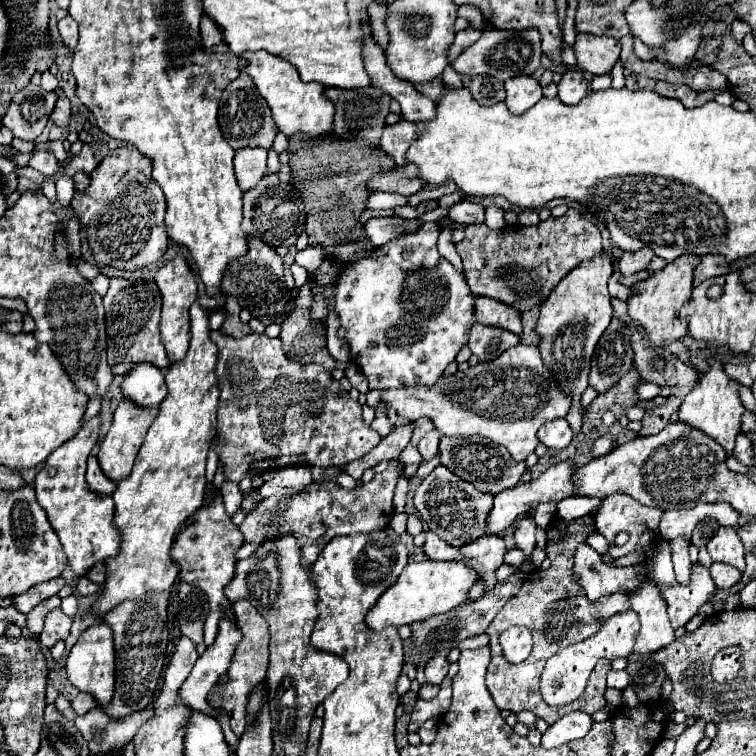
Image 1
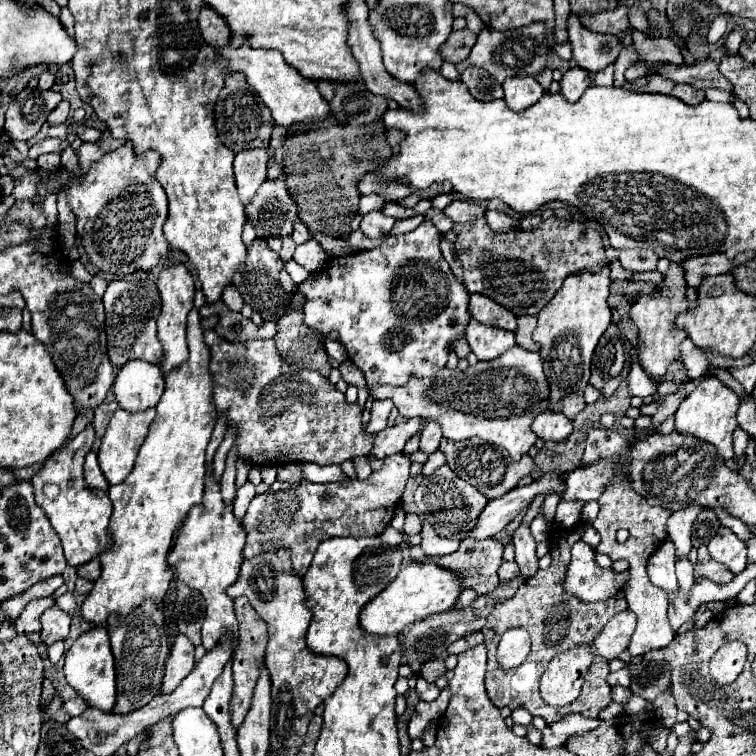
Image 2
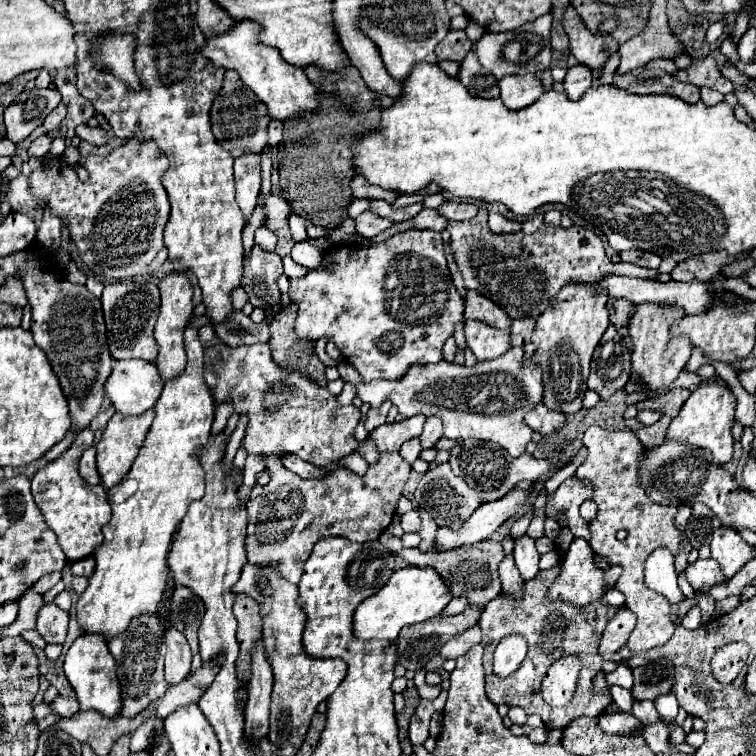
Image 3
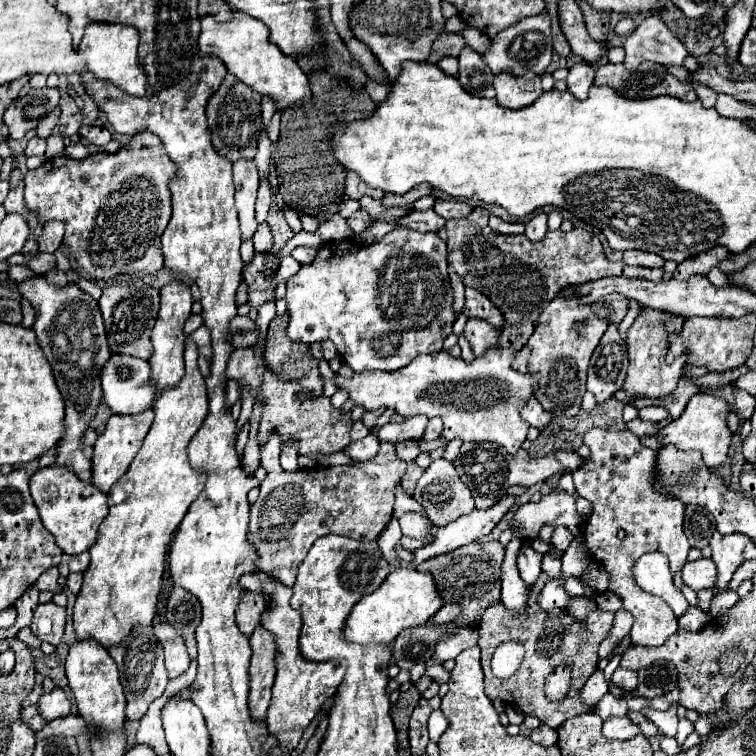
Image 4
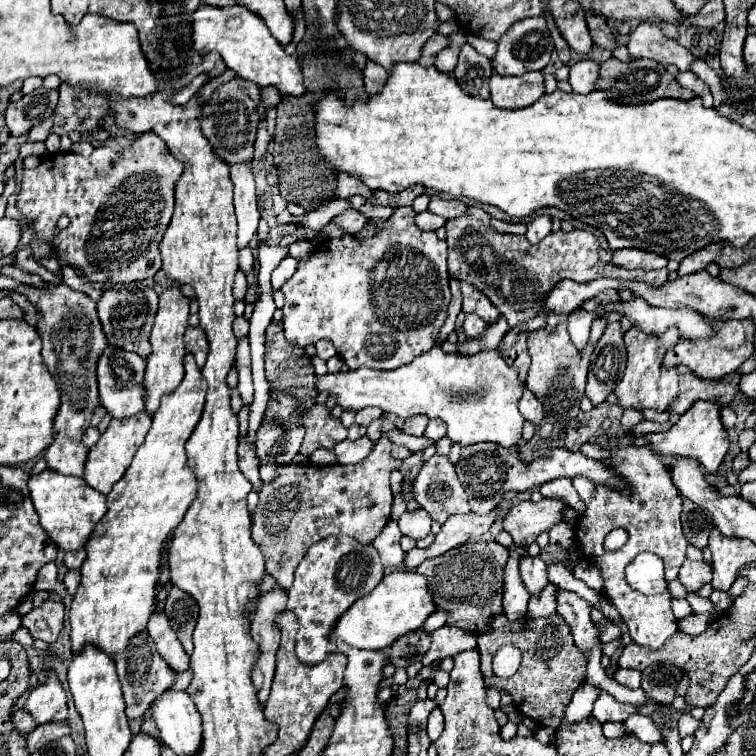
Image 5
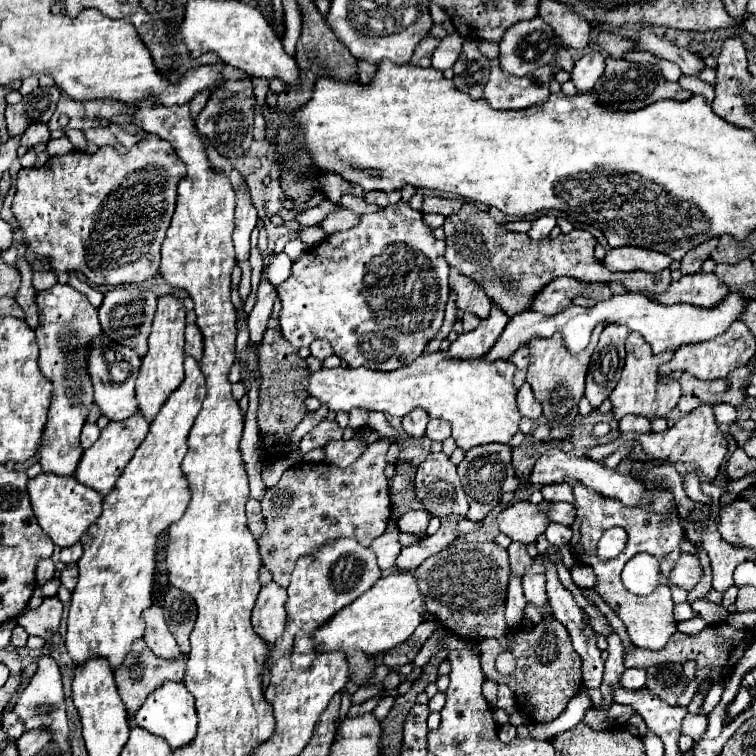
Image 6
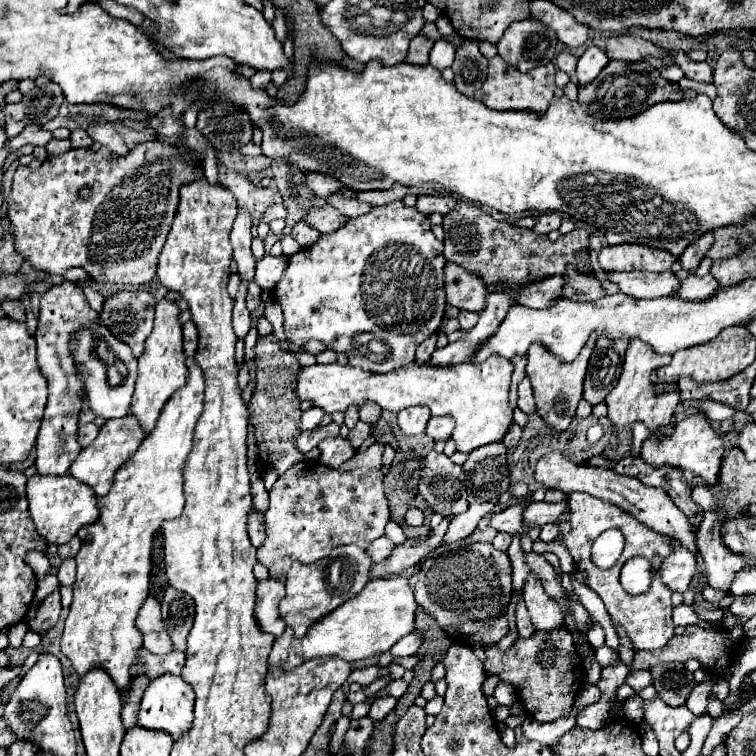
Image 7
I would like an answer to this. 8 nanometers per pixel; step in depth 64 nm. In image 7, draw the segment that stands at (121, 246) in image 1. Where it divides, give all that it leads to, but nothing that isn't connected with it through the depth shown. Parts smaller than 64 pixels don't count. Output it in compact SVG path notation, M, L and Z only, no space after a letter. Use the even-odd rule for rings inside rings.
M160 140L138 144L126 158L120 156L112 160L106 146L98 152L92 148L72 148L62 156L48 156L36 170L18 166L8 198L8 218L14 226L16 250L40 272L48 274L62 276L66 270L80 266L94 282L132 286L150 282L156 274L158 256L178 208L178 190L196 180L198 174L200 170L188 164L176 146ZM82 188L90 188L88 198L78 196Z

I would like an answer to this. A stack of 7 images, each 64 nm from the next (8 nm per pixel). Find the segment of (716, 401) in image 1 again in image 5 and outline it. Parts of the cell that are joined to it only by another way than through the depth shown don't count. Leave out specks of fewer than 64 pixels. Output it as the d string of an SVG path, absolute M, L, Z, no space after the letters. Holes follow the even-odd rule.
M712 400L694 402L688 408L688 412L684 412L670 430L646 436L650 440L650 448L662 456L694 456L694 458L698 458L698 462L702 464L702 468L706 472L714 474L718 470L718 466L722 464L722 460L728 452L728 446L730 446L728 432L720 420L720 408L722 406Z

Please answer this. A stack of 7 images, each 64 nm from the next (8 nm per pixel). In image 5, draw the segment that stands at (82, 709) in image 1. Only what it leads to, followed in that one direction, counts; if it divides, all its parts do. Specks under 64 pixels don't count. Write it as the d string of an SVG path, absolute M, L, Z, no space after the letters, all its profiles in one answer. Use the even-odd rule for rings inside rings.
M48 672L48 682L40 684L30 692L30 698L24 706L36 722L64 720L68 714L66 694L54 672Z

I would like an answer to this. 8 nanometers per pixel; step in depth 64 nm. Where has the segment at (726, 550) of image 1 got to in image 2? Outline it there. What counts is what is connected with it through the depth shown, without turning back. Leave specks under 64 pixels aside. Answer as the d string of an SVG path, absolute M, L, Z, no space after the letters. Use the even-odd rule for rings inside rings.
M720 526L708 544L708 552L716 562L726 564L734 574L740 574L746 568L746 544L730 528Z

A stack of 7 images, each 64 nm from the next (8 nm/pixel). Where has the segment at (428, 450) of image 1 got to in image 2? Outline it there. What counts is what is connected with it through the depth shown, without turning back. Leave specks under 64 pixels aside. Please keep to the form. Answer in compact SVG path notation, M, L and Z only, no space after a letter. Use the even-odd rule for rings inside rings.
M428 422L426 428L422 430L422 438L420 438L420 450L424 454L432 454L438 450L438 444L442 440L442 432L440 426L436 422Z

